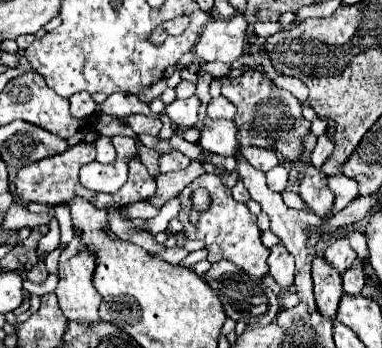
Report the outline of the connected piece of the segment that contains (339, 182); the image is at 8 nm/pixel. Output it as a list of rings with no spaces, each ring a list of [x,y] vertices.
[[[344,174],[330,176],[328,186],[334,192],[334,206],[332,206],[332,212],[326,218],[330,218],[336,210],[342,210],[344,206],[348,206],[358,196],[358,182],[354,178],[344,176]]]

